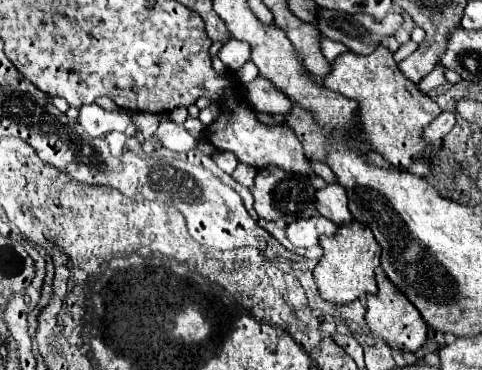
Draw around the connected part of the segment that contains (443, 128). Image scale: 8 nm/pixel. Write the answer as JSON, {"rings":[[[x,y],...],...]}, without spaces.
{"rings":[[[442,112],[426,130],[424,130],[424,136],[428,142],[440,142],[454,126],[454,112]]]}

